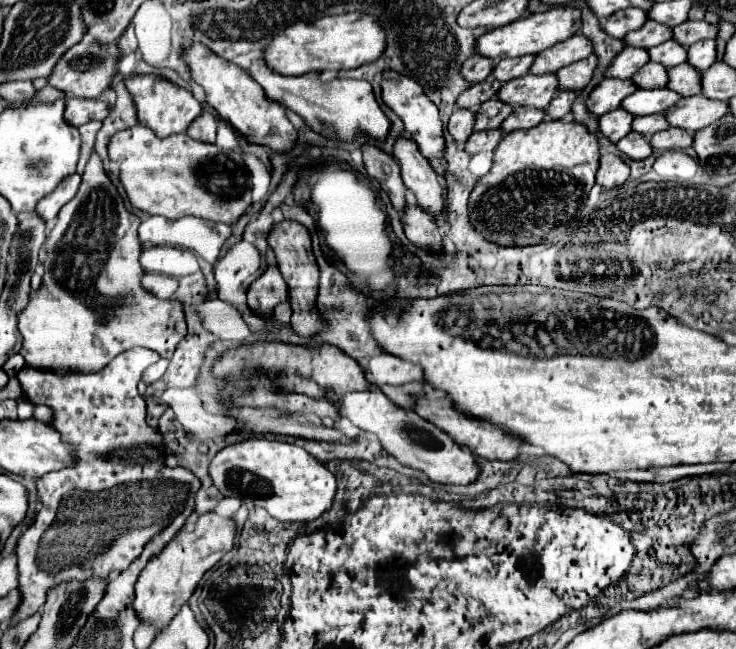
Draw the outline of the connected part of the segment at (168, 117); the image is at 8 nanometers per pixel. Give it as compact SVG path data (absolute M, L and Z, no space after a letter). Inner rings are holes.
M138 74L138 76L128 78L126 88L134 96L140 124L146 124L148 128L152 128L156 132L156 136L160 136L160 138L166 138L176 132L186 132L186 128L194 122L194 118L198 118L202 114L202 106L192 96L190 90L180 88L168 80L156 78L152 74L148 74L148 76Z

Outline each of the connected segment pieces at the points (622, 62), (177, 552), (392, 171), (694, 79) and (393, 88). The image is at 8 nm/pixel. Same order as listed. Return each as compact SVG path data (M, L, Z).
M624 48L612 66L608 68L606 76L610 78L632 78L634 72L638 72L644 64L650 62L650 56L646 56L646 48Z
M206 512L206 516L198 516L194 522L194 530L180 528L180 532L158 552L152 556L136 580L136 600L134 610L140 622L150 622L156 628L166 626L188 602L200 578L226 554L234 548L236 540L236 522L234 518L218 516L216 512Z
M364 146L362 154L364 154L366 172L374 180L378 180L382 190L388 194L394 210L402 212L406 208L406 186L402 182L398 162L374 146Z
M678 64L674 68L668 70L670 74L670 82L668 88L676 90L680 96L694 96L702 92L702 84L698 84L700 72L694 72L694 68L690 68L690 64Z
M384 72L382 98L402 118L406 132L418 144L418 150L428 158L428 162L434 168L434 172L440 174L440 176L446 176L448 168L446 168L446 160L442 160L442 156L444 156L444 126L442 126L442 120L440 120L436 104L432 104L426 98L422 88L412 78L406 78L406 76L398 74L398 72Z

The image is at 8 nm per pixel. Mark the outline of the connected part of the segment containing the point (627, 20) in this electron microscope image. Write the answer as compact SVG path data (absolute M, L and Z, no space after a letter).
M626 8L620 12L614 12L604 24L602 28L614 36L614 38L622 38L626 36L626 32L634 32L634 28L642 28L642 24L646 24L646 12L642 8Z

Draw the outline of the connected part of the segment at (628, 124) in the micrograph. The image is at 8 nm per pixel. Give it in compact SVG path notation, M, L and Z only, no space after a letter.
M616 108L600 116L600 132L612 142L618 142L632 130L632 120L634 116L630 116L630 112L626 112L624 108Z

